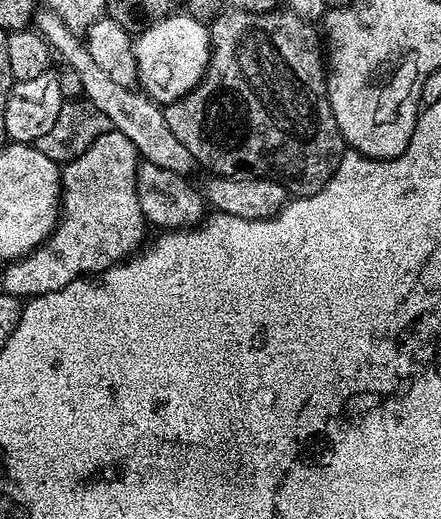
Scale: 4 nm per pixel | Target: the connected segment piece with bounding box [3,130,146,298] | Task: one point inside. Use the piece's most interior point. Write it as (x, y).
(101, 224)

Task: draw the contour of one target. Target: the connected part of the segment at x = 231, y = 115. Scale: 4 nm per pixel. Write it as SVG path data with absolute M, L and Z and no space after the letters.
M228 8L210 24L212 56L208 69L195 88L164 108L166 126L190 150L193 161L217 176L271 173L297 197L318 194L330 182L338 162L344 157L344 136L338 130L334 110L330 110L326 56L322 51L322 36L311 23L287 10L247 12Z

